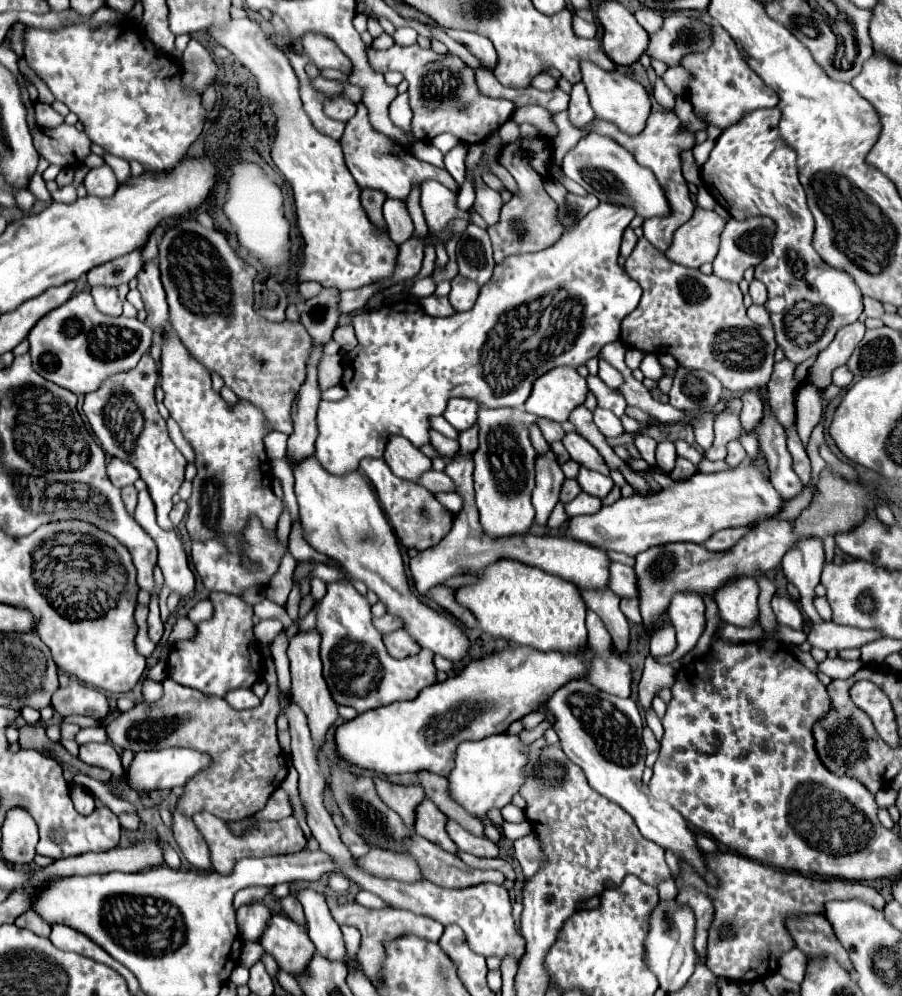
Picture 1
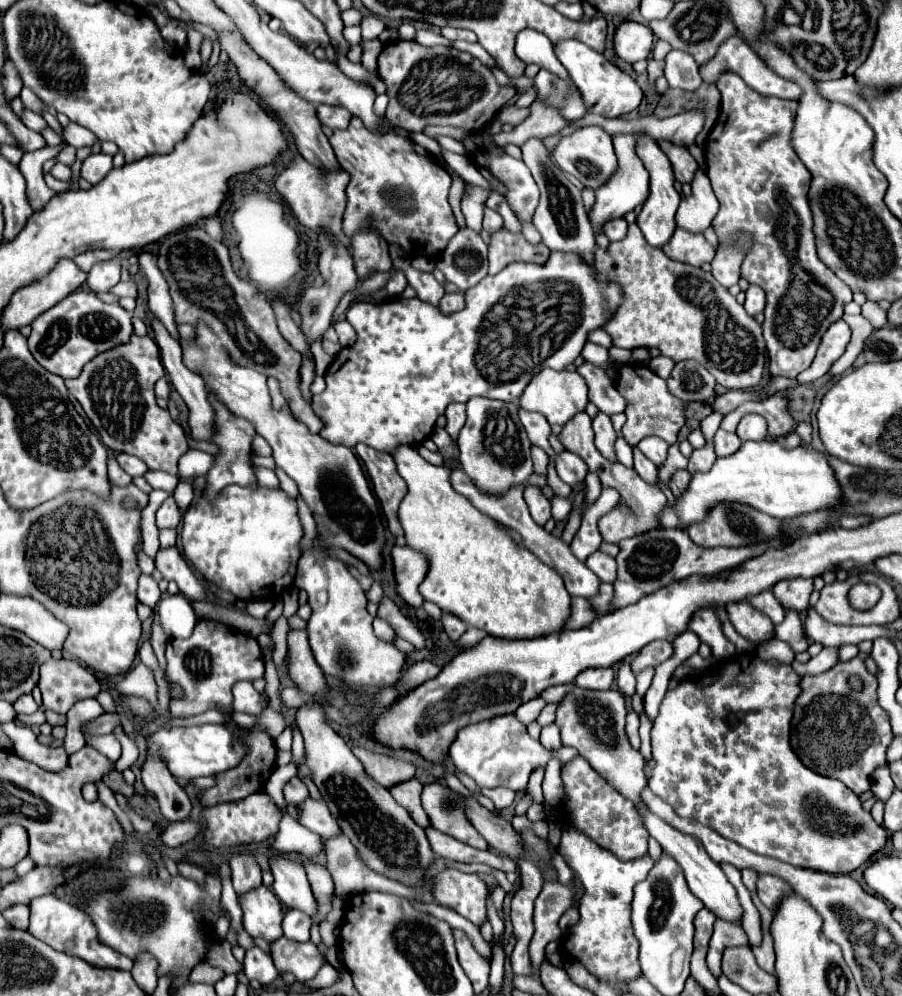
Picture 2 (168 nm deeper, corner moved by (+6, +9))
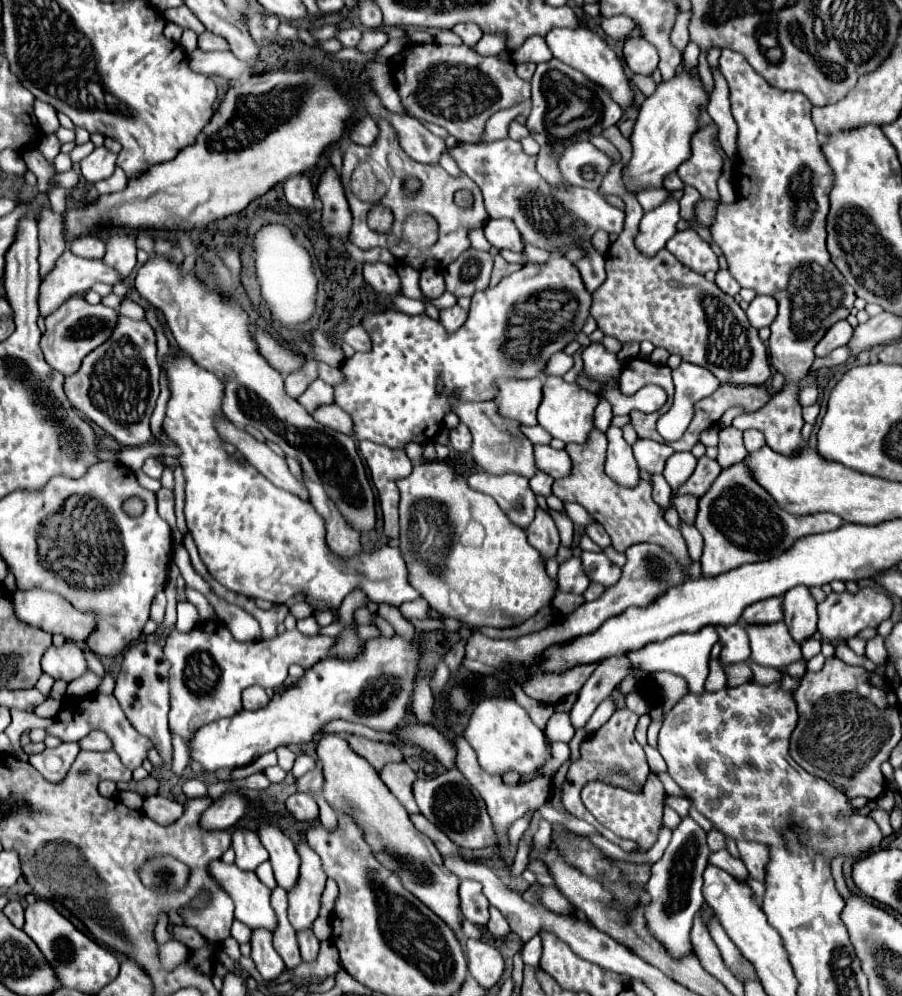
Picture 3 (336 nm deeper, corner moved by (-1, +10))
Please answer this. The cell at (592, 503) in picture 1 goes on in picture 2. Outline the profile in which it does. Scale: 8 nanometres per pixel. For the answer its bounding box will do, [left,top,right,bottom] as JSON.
[550,497,572,523]

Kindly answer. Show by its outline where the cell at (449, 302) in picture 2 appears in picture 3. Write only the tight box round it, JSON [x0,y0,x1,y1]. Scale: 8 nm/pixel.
[439,304,467,332]

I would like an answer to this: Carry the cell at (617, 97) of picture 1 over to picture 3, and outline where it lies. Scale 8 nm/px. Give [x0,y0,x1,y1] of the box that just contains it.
[547,26,633,108]

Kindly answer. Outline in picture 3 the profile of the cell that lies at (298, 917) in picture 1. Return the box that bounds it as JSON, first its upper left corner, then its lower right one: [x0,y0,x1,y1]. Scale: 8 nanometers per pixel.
[297,930,319,960]

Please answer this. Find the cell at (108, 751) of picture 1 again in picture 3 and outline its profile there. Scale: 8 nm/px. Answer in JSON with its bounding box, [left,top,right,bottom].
[29,744,81,784]

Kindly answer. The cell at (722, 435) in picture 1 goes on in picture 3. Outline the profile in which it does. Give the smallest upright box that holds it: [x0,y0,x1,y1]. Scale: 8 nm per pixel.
[677,456,721,496]

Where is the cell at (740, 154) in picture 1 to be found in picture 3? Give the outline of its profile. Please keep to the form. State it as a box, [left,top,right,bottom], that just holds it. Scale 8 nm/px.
[711,48,855,454]

